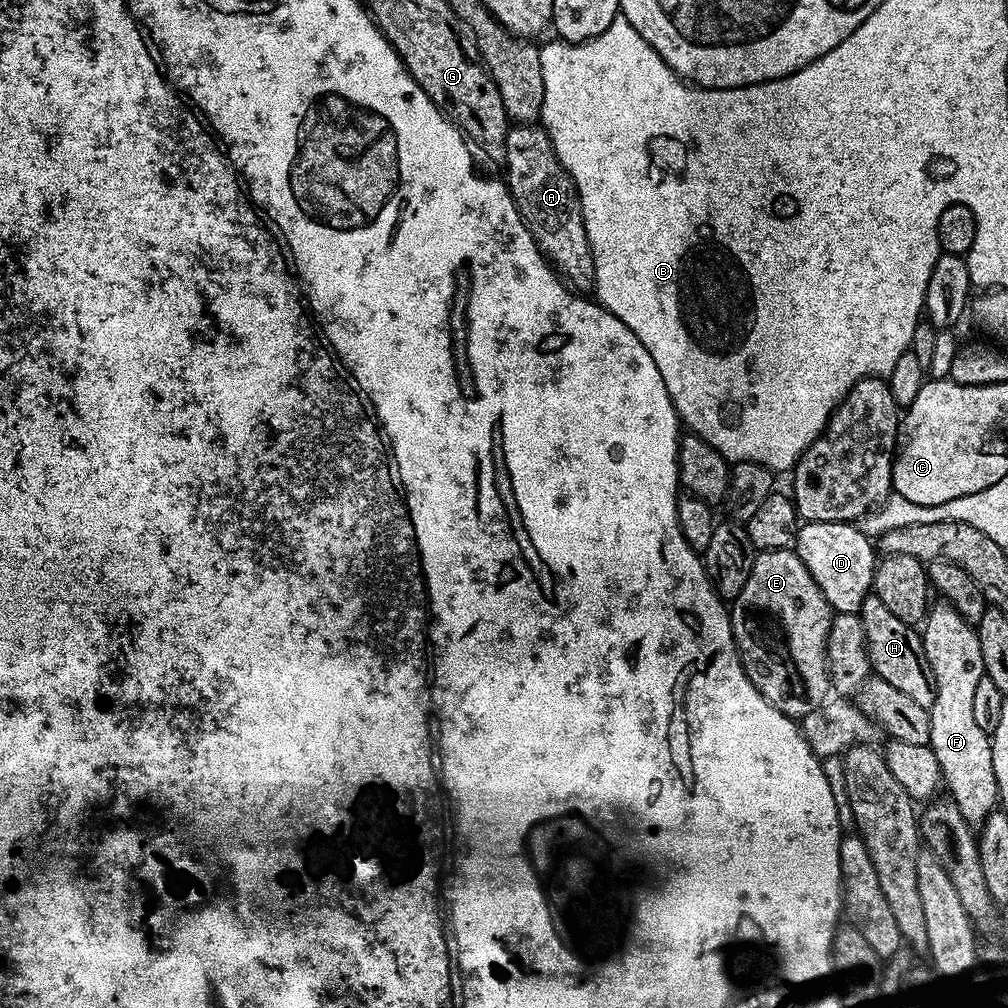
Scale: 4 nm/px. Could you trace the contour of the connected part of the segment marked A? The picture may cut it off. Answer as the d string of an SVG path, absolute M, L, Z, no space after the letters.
M513 123L506 134L506 154L502 161L508 167L506 183L516 209L530 230L537 248L573 289L588 290L596 283L592 247L584 225L584 211L572 175L556 157L548 129L539 123Z

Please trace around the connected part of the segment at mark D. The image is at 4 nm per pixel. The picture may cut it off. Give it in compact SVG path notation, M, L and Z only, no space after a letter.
M804 522L801 523L796 533L794 550L802 558L806 570L810 570L814 582L818 582L826 602L830 602L833 613L859 613L862 602L872 592L872 579L878 563L877 549L865 532L861 532L859 527L852 522L843 524L838 522Z

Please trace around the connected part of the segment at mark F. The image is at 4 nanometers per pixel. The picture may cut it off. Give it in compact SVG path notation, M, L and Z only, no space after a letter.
M946 602L933 607L922 624L922 639L926 658L930 662L932 682L936 686L930 714L930 742L938 758L943 787L956 788L954 801L962 817L973 826L983 824L997 803L992 742L974 719L974 693L978 682L985 676L982 646L975 627Z

